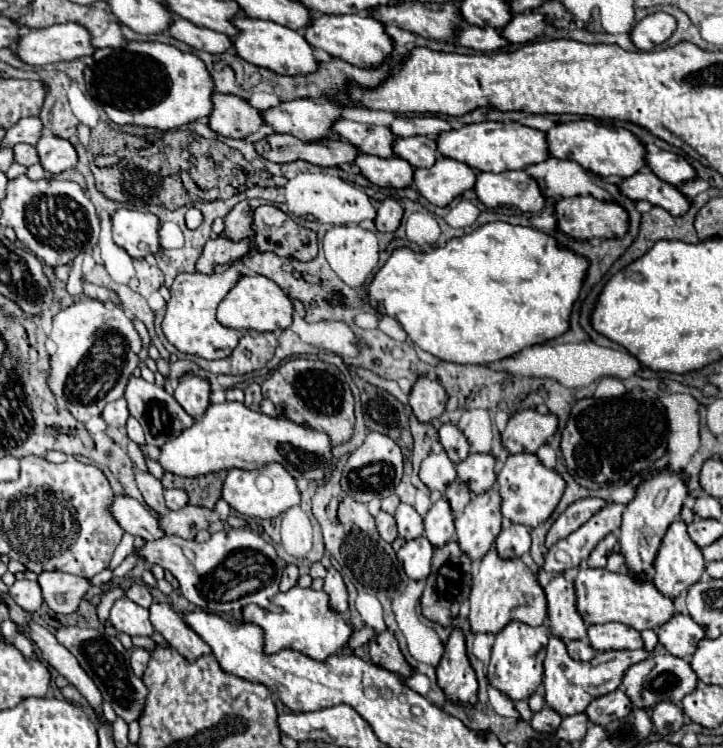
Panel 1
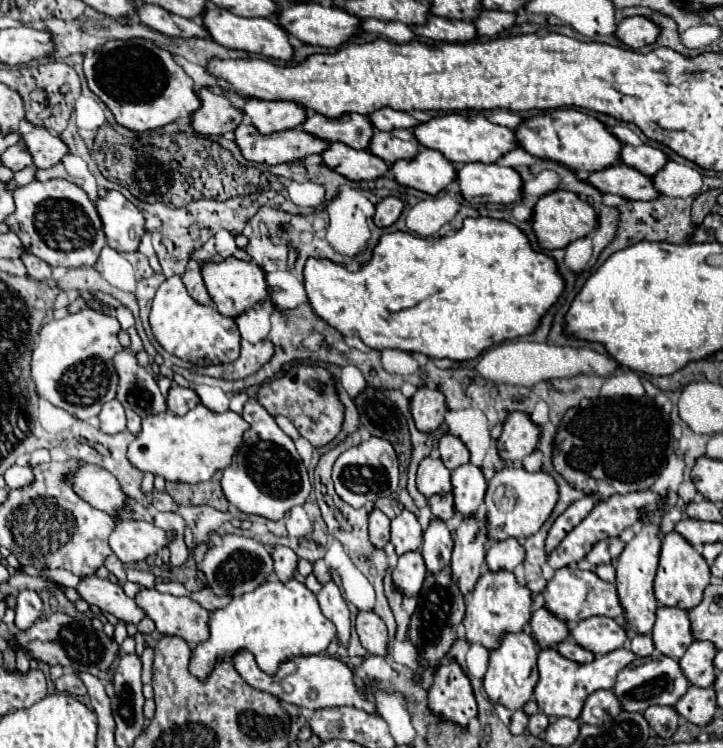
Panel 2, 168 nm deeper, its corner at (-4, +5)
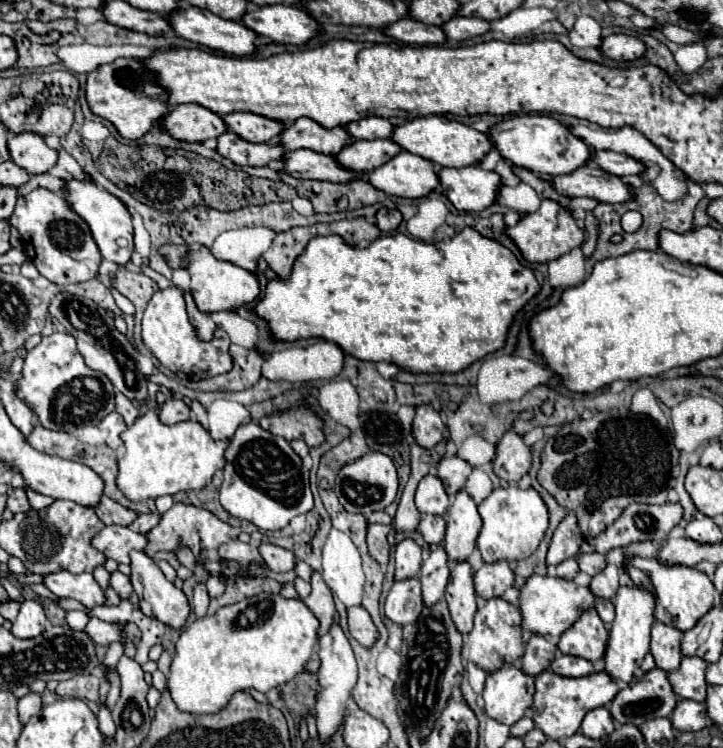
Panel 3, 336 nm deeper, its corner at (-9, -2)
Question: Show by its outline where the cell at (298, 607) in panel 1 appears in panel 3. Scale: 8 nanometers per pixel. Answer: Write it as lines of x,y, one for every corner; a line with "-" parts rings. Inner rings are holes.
261,594
231,606
223,606
213,616
191,622
181,630
181,636
175,642
175,656
167,676
171,700
181,712
215,714
229,704
235,692
249,688
267,692
271,688
283,686
285,682
293,680
303,670
303,664
311,658
311,650
317,646
317,624
319,620
309,612
309,608
305,608
305,604
299,600
285,600
279,594
-
247,606
255,606
259,610
259,620
249,628
239,628
237,614
241,614

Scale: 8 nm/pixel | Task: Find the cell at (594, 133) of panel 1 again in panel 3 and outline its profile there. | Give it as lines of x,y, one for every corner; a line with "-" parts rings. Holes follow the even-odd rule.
531,114
511,116
491,126
485,134
505,160
509,160
515,166
527,168
535,174
549,174
549,176
569,174
577,170
581,164
585,164
591,152
591,148
581,140
577,140
577,136
573,136
567,126
549,116
531,116

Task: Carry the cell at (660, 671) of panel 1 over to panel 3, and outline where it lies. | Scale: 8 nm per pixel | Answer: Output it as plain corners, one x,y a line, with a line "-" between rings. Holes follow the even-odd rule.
655,668
623,686
609,704
609,712
619,724
641,726
653,718
669,718
675,704
677,696
669,688
667,674

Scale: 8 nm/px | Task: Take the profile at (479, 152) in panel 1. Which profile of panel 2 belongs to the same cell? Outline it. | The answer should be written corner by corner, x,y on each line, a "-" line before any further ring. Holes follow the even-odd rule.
454,113
454,115
444,115
436,117
432,121
420,123
414,127
416,139
428,147
440,151
446,159
452,163
496,163
500,157
504,157
508,151
520,147
514,129
496,125
488,121
484,115
466,115
466,113

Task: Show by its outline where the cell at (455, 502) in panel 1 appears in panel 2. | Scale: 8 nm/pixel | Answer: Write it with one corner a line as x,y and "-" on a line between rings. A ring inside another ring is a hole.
446,493
446,495
434,495
428,499
430,507
432,507
432,515
440,517
442,521
448,521
456,511
454,511
454,495

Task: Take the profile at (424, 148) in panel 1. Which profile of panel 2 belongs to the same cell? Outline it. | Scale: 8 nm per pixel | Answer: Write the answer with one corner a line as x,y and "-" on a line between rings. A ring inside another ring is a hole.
394,129
394,131
376,131
370,143
370,153
378,155
388,163
396,163
400,159
414,159
420,151
420,143
412,129

